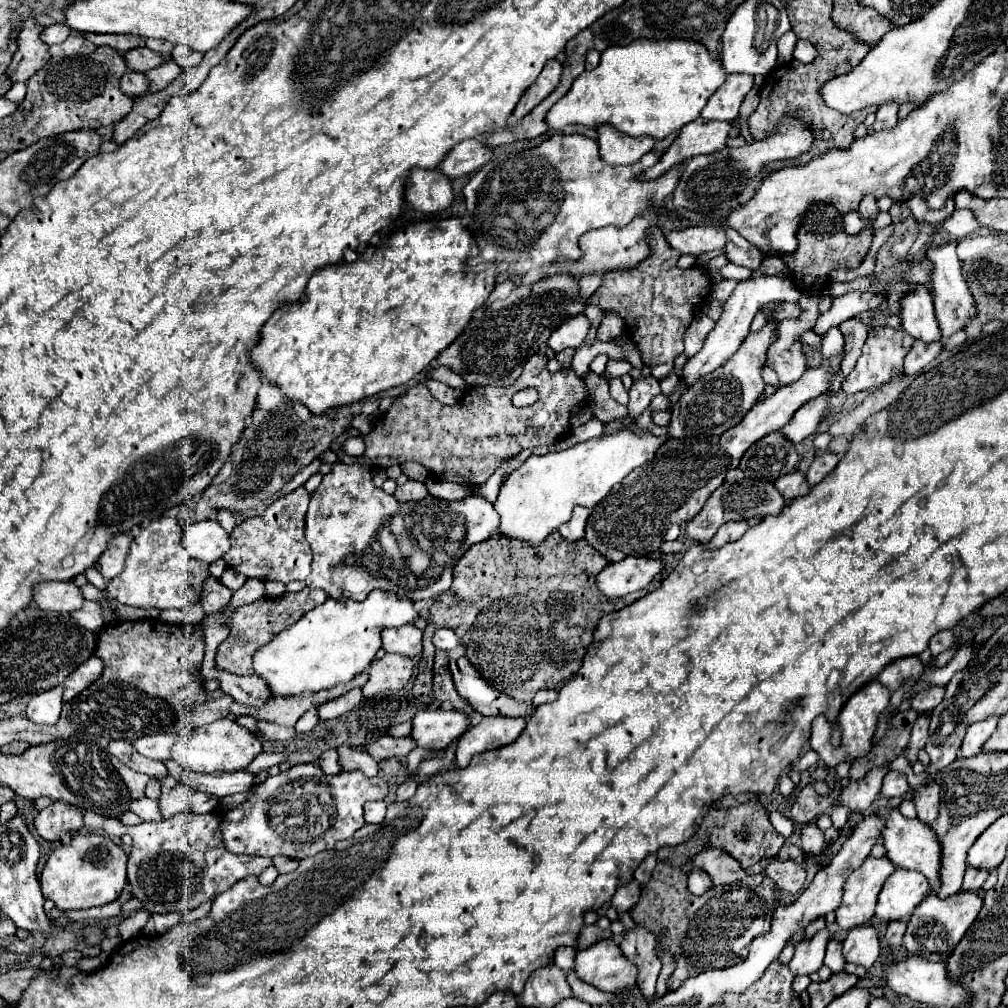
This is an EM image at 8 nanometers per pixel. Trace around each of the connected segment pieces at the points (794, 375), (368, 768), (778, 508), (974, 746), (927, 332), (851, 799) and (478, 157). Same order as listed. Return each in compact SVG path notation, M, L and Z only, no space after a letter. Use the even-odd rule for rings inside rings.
M800 297L802 313L798 319L784 319L776 327L776 339L766 351L766 365L776 371L782 385L798 381L806 371L806 357L802 353L802 333L810 331L820 315L818 297Z
M342 745L338 747L338 763L342 767L342 771L362 771L366 777L374 777L378 775L378 763L374 759L368 757L368 753Z
M744 477L738 483L728 483L724 481L712 497L708 497L706 505L702 511L686 523L686 537L696 541L696 543L706 543L708 539L714 537L718 527L728 521L758 521L764 519L766 515L778 515L786 507L786 499L780 495L776 485L772 481L762 481L762 479L748 479Z
M990 717L988 721L978 721L976 725L968 727L968 733L962 741L962 757L974 757L982 751L984 743L988 741L988 737L996 731L996 725L998 725L998 719L996 717Z
M912 285L912 289L900 297L900 319L902 329L914 339L922 339L926 343L940 339L932 297L924 285Z
M888 763L872 769L866 773L864 779L860 781L850 781L842 795L838 797L838 805L846 805L852 811L860 811L860 813L868 813L870 803L880 795L880 787L882 787L882 779L888 773Z
M466 139L448 153L448 157L440 163L438 169L450 179L462 177L480 169L486 161L490 161L492 153L494 153L492 147L488 147L486 143L478 139Z

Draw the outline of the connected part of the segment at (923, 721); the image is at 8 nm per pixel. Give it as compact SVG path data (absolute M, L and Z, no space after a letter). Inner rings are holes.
M918 713L918 719L912 727L912 737L910 737L910 743L904 751L906 759L910 763L916 761L916 753L926 745L926 739L928 739L928 727L930 727L930 713Z

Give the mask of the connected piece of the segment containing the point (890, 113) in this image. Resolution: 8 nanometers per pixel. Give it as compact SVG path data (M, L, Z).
M884 105L876 111L876 123L872 125L874 131L884 131L884 129L892 129L898 119L896 119L896 113L898 113L898 105Z

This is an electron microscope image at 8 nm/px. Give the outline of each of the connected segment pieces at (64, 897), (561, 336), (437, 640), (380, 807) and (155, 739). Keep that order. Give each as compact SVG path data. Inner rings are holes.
M76 835L70 845L56 847L40 875L42 895L60 911L90 909L112 903L120 897L126 885L126 853L104 835Z
M586 315L572 317L572 321L566 321L564 325L560 325L560 329L556 329L556 333L552 333L552 337L548 339L548 347L554 349L556 353L568 347L578 349L590 329L592 329L592 321Z
M440 629L434 635L434 645L442 651L452 651L460 645L460 639L456 637L456 633L452 629Z
M374 801L364 807L364 819L366 823L380 823L384 821L386 815L386 803L384 801Z
M170 733L170 735L146 735L136 739L132 745L134 749L148 757L148 759L168 759L170 757L170 747L174 745L174 741L178 739L178 735Z

